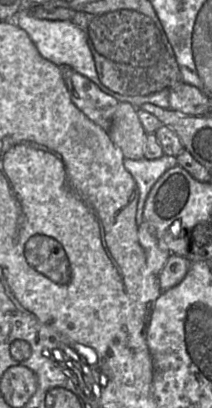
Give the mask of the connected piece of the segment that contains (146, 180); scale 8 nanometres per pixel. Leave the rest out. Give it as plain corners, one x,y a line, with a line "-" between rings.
165,154
153,160
146,158
140,160
124,159
124,167
134,178
139,191
136,212
136,224
138,227
144,221
144,205
151,188
167,170
176,165
178,165
176,157

